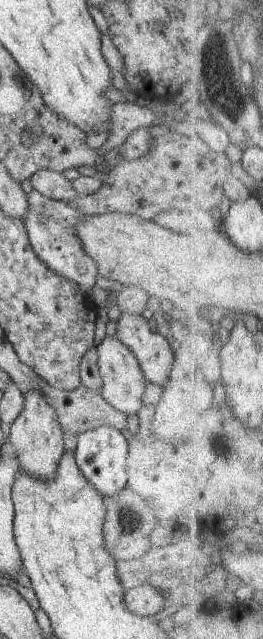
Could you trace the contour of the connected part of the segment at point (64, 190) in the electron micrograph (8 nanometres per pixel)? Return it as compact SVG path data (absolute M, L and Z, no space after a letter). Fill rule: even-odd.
M50 169L35 172L29 178L33 190L54 200L67 201L72 198L72 181L64 173Z

